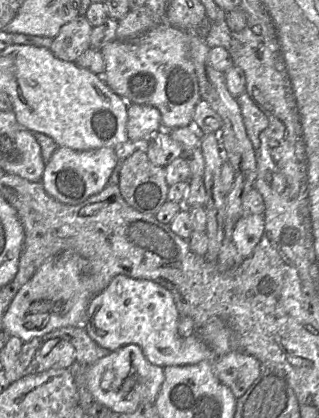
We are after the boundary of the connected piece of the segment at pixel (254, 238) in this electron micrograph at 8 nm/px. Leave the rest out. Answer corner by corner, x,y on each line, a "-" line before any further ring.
262,214
241,216
236,221
231,239
242,257
251,255
261,240
264,228
265,220

